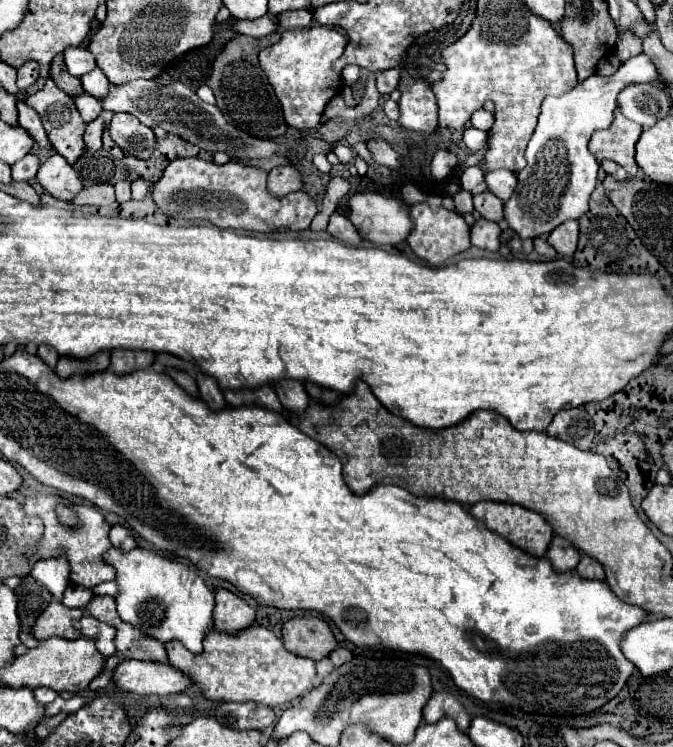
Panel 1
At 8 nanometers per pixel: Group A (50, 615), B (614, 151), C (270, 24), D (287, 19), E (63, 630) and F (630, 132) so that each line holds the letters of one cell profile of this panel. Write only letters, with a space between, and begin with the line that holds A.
A E
B F
C
D

